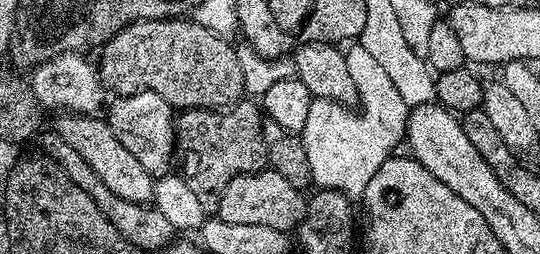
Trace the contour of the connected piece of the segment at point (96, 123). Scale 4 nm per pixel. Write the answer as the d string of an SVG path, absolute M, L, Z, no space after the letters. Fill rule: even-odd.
M60 114L57 117L54 130L63 140L70 142L78 154L82 154L88 165L94 166L98 178L102 178L102 182L106 182L106 186L110 186L118 198L139 204L148 204L153 199L154 177L134 159L134 154L130 154L126 146L122 146L122 142L118 142L118 138L114 138L114 130L110 130L107 119L96 114Z

